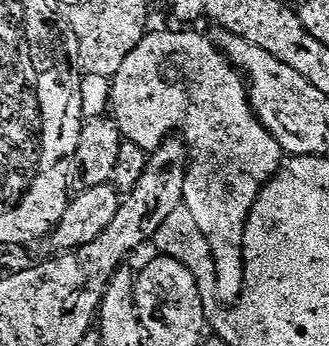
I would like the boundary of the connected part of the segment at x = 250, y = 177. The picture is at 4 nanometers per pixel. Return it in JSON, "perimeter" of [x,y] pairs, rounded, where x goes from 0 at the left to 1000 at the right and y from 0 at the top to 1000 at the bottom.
{"perimeter":[[[453,90],[395,145],[383,179],[371,179],[371,202],[359,202],[353,220],[337,223],[340,243],[340,324],[353,361],[365,367],[365,390],[380,408],[389,405],[413,428],[429,428],[438,445],[459,445],[483,416],[514,402],[526,387],[544,384],[562,416],[571,422],[571,500],[559,517],[559,575],[553,595],[602,642],[602,665],[626,688],[632,720],[650,757],[650,792],[657,795],[657,864],[684,884],[714,882],[742,844],[742,679],[748,676],[748,642],[760,630],[760,607],[772,584],[790,566],[790,552],[815,532],[815,523],[836,512],[857,483],[857,465],[869,442],[851,428],[848,410],[796,364],[796,353],[781,341],[778,321],[754,289],[754,246],[739,220],[708,185],[693,176],[693,165],[644,124],[629,101],[605,104],[596,92],[462,92]]]}

